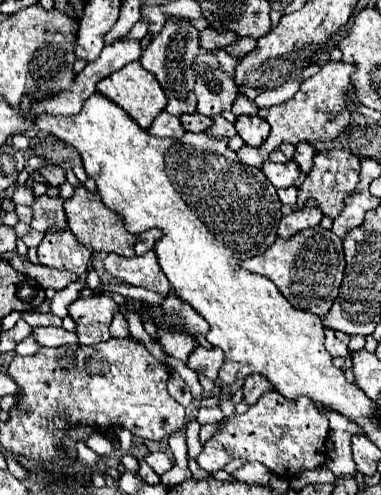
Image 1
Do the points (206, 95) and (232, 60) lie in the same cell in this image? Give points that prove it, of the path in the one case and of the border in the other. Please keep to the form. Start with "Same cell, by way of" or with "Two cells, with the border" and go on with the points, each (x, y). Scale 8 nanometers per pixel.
Two cells, with the border (208, 51), (211, 55), (214, 55), (214, 58), (217, 58), (218, 66), (220, 66), (220, 68), (232, 80), (235, 80)

